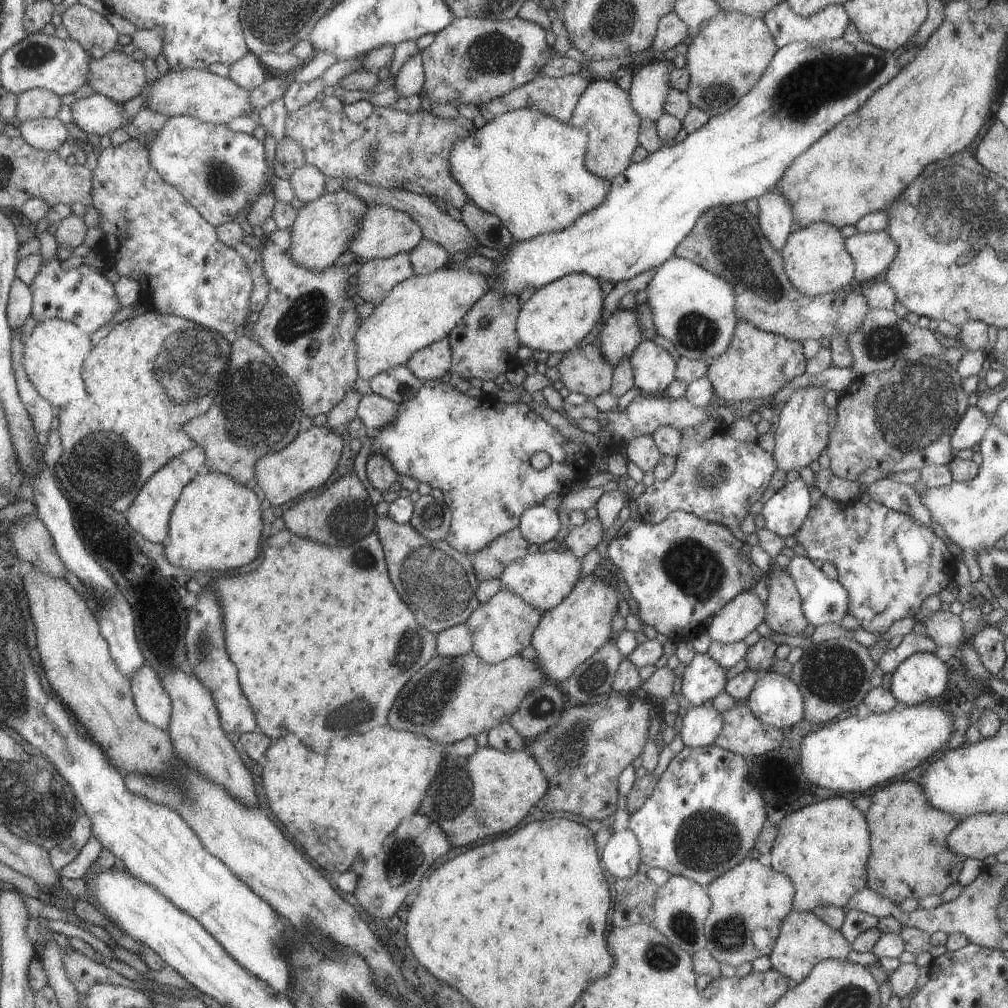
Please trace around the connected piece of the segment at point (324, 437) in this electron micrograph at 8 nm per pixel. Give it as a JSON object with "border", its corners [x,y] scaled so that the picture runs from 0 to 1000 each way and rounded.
{"border":[[[309,422],[306,427],[295,432],[289,439],[275,448],[262,451],[252,461],[252,473],[255,482],[261,488],[265,501],[275,503],[291,496],[293,492],[313,486],[313,482],[323,478],[322,474],[330,468],[336,458],[340,437],[320,422]]]}

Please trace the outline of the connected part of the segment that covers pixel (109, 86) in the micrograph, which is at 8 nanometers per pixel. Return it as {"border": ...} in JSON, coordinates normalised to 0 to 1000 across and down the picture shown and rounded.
{"border":[[[110,51],[101,59],[91,60],[87,83],[94,91],[124,102],[141,93],[146,83],[142,73],[142,65],[133,56]]]}

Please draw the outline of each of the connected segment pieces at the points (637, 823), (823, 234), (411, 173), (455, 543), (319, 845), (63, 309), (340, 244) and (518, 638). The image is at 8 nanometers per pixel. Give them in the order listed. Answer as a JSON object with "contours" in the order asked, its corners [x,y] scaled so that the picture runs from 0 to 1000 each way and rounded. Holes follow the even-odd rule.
{"contours":[[[[708,738],[695,742],[679,740],[673,748],[668,750],[656,770],[654,770],[654,773],[651,774],[649,785],[644,792],[640,794],[638,800],[623,810],[623,822],[631,828],[631,832],[634,834],[635,855],[638,855],[643,861],[657,861],[666,868],[679,869],[684,873],[690,874],[690,876],[695,879],[705,876],[707,872],[717,868],[718,865],[723,864],[729,860],[730,857],[733,857],[735,851],[737,851],[745,841],[748,841],[748,836],[758,821],[757,815],[759,815],[759,810],[761,810],[761,808],[759,808],[759,798],[757,798],[755,786],[753,786],[751,780],[749,780],[747,776],[743,776],[743,772],[741,772],[741,770],[743,770],[743,764],[745,764],[745,762],[743,762],[741,754],[737,754],[735,749],[731,747],[725,748],[722,744],[713,742]]],[[[807,221],[782,234],[773,251],[778,259],[782,277],[794,291],[806,296],[831,286],[840,286],[848,273],[848,262],[839,242],[834,238],[836,234],[832,232],[830,225],[820,221]]],[[[311,99],[295,109],[286,110],[282,121],[282,135],[293,139],[300,147],[302,163],[313,165],[323,176],[352,178],[368,185],[406,189],[422,195],[424,192],[453,192],[455,196],[462,192],[449,177],[445,161],[448,146],[457,138],[468,134],[471,129],[468,119],[457,114],[447,119],[428,112],[421,113],[417,107],[405,113],[371,105],[361,120],[352,123],[340,111],[324,110],[319,107],[317,100]]],[[[426,376],[421,379],[421,383],[413,389],[413,392],[409,396],[394,401],[393,406],[395,410],[391,417],[370,430],[372,437],[368,440],[367,450],[371,451],[374,449],[375,451],[380,451],[389,460],[394,470],[406,472],[406,474],[410,474],[416,479],[424,479],[428,484],[435,484],[438,488],[441,500],[448,506],[446,521],[439,537],[445,540],[447,544],[452,544],[453,548],[458,548],[459,551],[466,553],[471,551],[473,547],[476,547],[483,540],[487,539],[493,532],[513,523],[517,512],[519,512],[519,508],[523,507],[525,503],[537,500],[543,490],[560,492],[563,489],[563,484],[566,482],[566,478],[572,476],[572,466],[570,466],[568,458],[563,456],[563,450],[561,450],[561,444],[559,444],[559,440],[564,438],[564,437],[561,437],[550,424],[547,425],[543,419],[539,419],[534,411],[529,411],[530,405],[524,401],[517,399],[498,400],[486,392],[479,392],[475,395],[465,394],[450,383],[445,382],[445,380],[439,380],[438,376]],[[532,448],[543,448],[546,454],[545,462],[535,467],[530,466],[525,461],[527,450],[531,450]]],[[[378,720],[362,728],[350,728],[342,730],[342,734],[334,734],[332,750],[322,752],[307,744],[294,728],[287,727],[272,734],[259,754],[257,770],[265,790],[262,799],[284,821],[285,828],[293,831],[303,847],[320,864],[328,865],[331,869],[344,863],[348,853],[358,843],[378,837],[398,813],[404,813],[404,810],[410,810],[418,802],[423,783],[438,762],[440,746],[439,738],[432,738],[422,730]]],[[[55,254],[45,258],[39,272],[30,282],[34,292],[33,315],[37,321],[46,317],[63,316],[76,320],[85,330],[92,331],[100,323],[112,319],[114,310],[120,306],[116,302],[116,290],[110,278],[98,266],[78,263],[63,268],[61,258]]],[[[340,187],[328,191],[320,190],[313,197],[304,200],[295,207],[296,211],[287,226],[290,240],[287,252],[291,260],[310,269],[328,264],[349,242],[364,208],[364,203],[356,195]]],[[[496,583],[485,595],[475,599],[460,618],[468,629],[469,647],[488,660],[515,650],[524,642],[538,611],[537,605],[529,603],[513,588]]]]}

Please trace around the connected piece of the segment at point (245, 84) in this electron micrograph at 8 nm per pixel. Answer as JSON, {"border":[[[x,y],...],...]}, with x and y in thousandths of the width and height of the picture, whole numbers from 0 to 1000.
{"border":[[[249,51],[244,52],[237,60],[226,65],[226,76],[239,87],[247,89],[256,86],[263,79],[266,71],[257,62],[256,56]]]}

